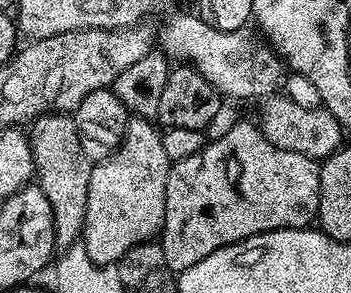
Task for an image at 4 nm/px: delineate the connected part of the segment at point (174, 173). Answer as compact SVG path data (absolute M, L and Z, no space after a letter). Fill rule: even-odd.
M242 120L223 136L206 142L190 158L171 163L166 187L166 217L162 223L160 243L164 250L166 267L181 274L196 266L216 250L259 236L261 232L302 230L318 215L320 202L319 161L292 150L280 150L268 140L257 123Z

